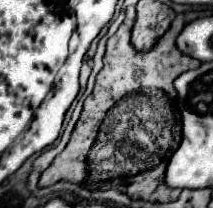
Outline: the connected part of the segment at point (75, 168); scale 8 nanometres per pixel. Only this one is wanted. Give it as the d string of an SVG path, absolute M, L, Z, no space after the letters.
M78 137L70 141L70 147L66 147L62 151L62 155L58 155L58 159L54 159L54 163L42 173L40 179L40 187L48 187L52 183L56 183L58 179L68 179L74 183L80 183L82 175L86 175L86 157L90 151L90 139L86 137Z

